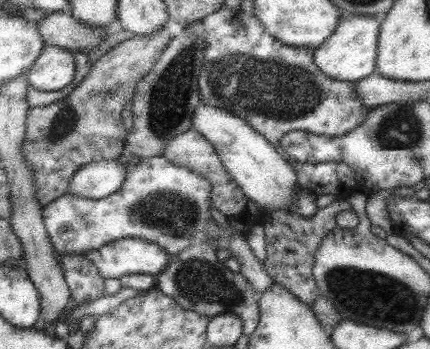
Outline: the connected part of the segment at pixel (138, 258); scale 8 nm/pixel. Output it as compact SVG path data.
M141 238L118 239L83 256L95 265L103 279L139 274L157 276L171 261L161 247Z

